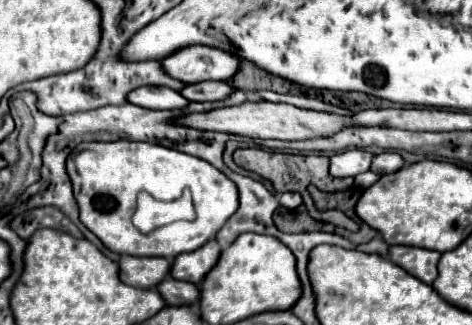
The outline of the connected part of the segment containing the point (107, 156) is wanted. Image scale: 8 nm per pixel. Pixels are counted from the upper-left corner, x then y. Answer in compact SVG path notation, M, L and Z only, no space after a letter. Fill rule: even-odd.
M82 143L72 149L66 159L66 171L72 181L74 199L80 209L80 221L114 253L120 255L156 255L176 257L180 253L194 251L212 239L218 229L238 209L236 185L204 159L156 145L156 143ZM182 189L190 189L196 209L194 221L178 221L152 233L140 233L132 225L132 213L136 211L138 193L164 193L180 197ZM140 243L160 245L140 245Z

